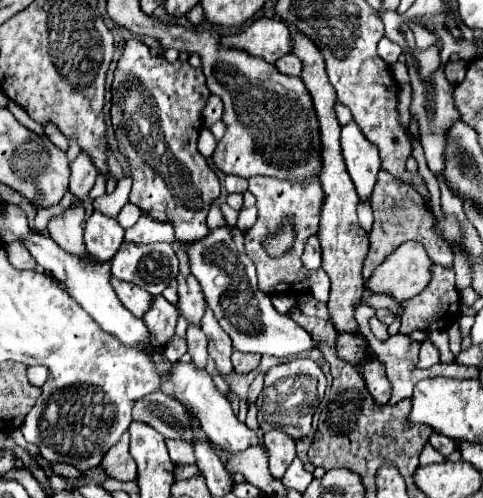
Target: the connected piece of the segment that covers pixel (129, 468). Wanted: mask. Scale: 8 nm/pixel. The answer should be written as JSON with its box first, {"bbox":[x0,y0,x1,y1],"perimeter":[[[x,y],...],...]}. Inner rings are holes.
{"bbox":[101,431,137,481],"perimeter":[[[126,431],[121,441],[103,457],[101,471],[117,481],[131,481],[137,477],[137,465],[129,453],[130,434]]]}

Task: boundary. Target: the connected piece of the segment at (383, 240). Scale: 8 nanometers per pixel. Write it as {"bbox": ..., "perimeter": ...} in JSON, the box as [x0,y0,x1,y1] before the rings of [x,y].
{"bbox":[363,171,453,279],"perimeter":[[[385,171],[379,173],[379,181],[371,197],[371,209],[375,215],[375,223],[369,233],[369,255],[363,265],[363,279],[367,279],[369,273],[373,273],[373,269],[381,261],[385,261],[385,257],[393,253],[405,241],[419,241],[427,249],[427,255],[433,263],[443,265],[447,269],[453,267],[453,253],[451,249],[445,249],[441,241],[437,241],[437,233],[433,233],[433,221],[429,221],[429,213],[421,209],[421,201],[425,199],[411,185],[405,185],[401,179],[389,177],[389,173]]]}

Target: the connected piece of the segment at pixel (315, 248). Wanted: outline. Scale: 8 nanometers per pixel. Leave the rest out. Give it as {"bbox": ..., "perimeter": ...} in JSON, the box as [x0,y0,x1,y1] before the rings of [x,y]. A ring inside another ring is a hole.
{"bbox":[303,235,321,269],"perimeter":[[[313,235],[303,251],[303,265],[307,269],[319,269],[321,267],[321,247],[319,247],[319,239],[317,235]]]}

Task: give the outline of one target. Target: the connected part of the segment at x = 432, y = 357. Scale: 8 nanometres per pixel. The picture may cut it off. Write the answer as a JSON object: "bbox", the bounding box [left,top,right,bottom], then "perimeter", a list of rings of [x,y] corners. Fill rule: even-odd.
{"bbox":[419,339,439,367],"perimeter":[[[427,339],[421,345],[421,353],[419,353],[419,365],[421,367],[431,367],[439,363],[439,349],[437,347],[427,347]]]}

